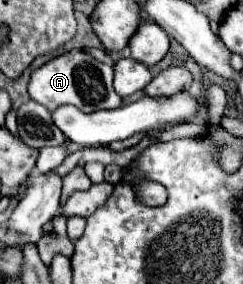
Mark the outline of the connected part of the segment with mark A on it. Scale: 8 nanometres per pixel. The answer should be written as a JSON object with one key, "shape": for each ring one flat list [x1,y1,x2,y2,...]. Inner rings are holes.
{"shape":[[80,49,64,53,36,69,30,77,28,93,48,111,56,111,60,105,74,105,86,113,92,113,98,109,116,109,122,105,122,97,118,97,112,87,112,67,92,59]]}

